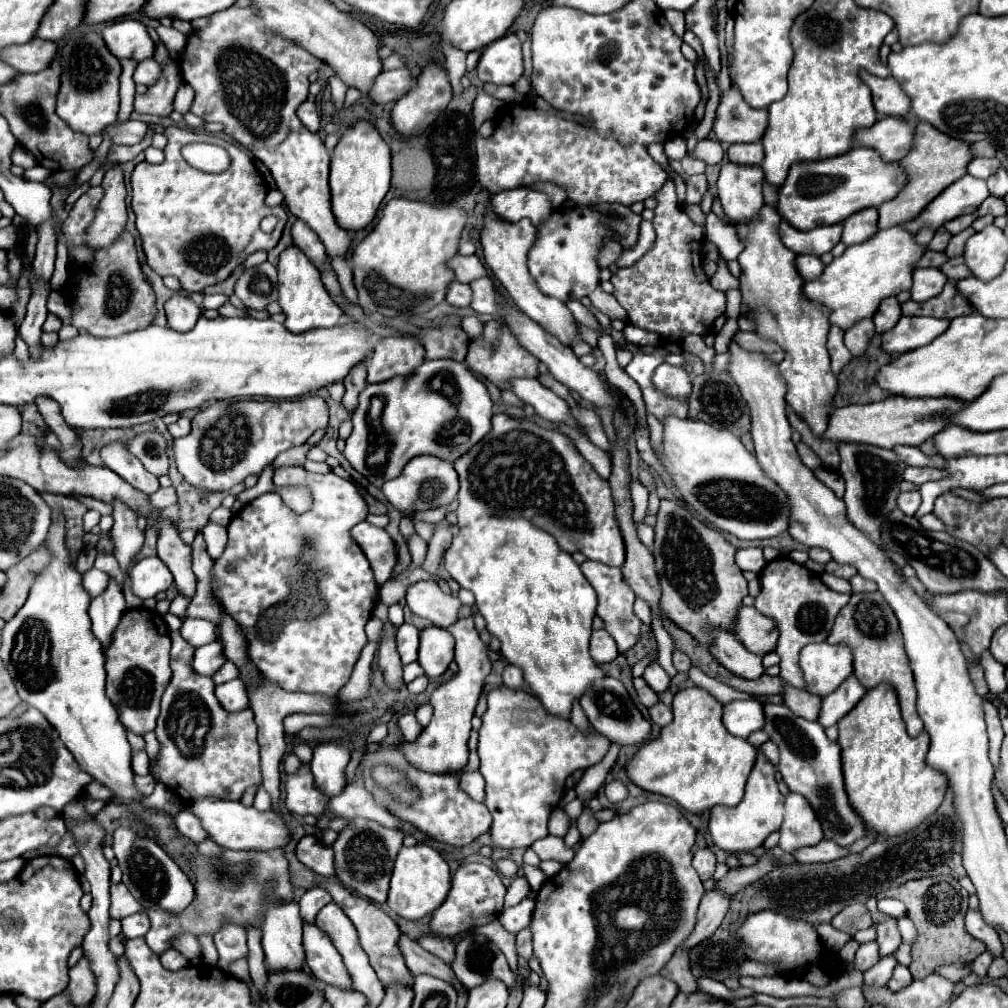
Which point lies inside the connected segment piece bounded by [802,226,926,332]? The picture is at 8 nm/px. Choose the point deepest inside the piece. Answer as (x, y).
(852, 287)

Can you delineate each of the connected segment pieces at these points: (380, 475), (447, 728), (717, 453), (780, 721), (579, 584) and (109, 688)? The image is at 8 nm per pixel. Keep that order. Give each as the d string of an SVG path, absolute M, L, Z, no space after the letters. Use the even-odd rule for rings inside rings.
M424 360L410 376L366 386L352 416L354 430L346 440L344 456L356 472L380 488L420 454L456 462L490 432L492 416L486 386L462 362Z
M472 616L462 618L460 622L452 624L448 628L448 632L456 640L456 648L454 648L456 658L454 660L456 660L460 670L458 670L456 678L452 678L450 682L444 682L432 694L430 704L432 704L434 714L432 714L430 724L418 736L418 740L414 744L408 744L408 742L400 744L400 750L404 752L404 756L416 768L422 768L426 772L436 772L436 774L458 772L466 766L466 762L468 762L468 738L470 738L470 730L472 730L470 720L474 716L474 708L478 704L478 698L480 698L480 692L484 686L484 678L492 670L492 662L488 658L488 646L480 640L480 636L474 628Z
M668 416L662 420L664 436L660 464L696 514L714 528L734 534L740 540L764 540L782 534L788 526L790 510L782 490L758 466L738 436L716 430L702 420Z
M764 704L764 732L770 736L770 740L780 748L780 764L778 770L782 772L782 780L788 784L792 792L800 792L816 814L820 816L824 838L834 840L836 844L848 848L858 838L866 836L866 828L856 816L854 810L850 810L850 802L846 798L844 790L844 778L842 778L842 762L840 762L840 746L836 742L830 742L824 734L824 728L818 722L804 720L800 716L794 716L794 712L784 704Z
M478 518L460 528L450 548L444 554L444 568L448 574L476 598L476 606L486 620L486 628L500 640L500 654L508 664L520 666L524 680L536 692L544 708L560 718L568 718L572 700L584 694L592 680L602 678L602 668L592 662L588 640L592 634L592 618L596 610L596 592L584 578L574 558L564 552L556 538L546 530L536 528L524 518Z
M146 608L128 610L116 634L112 634L112 646L106 650L106 696L120 714L120 722L134 734L146 734L156 728L160 714L160 698L170 682L170 634L164 618Z

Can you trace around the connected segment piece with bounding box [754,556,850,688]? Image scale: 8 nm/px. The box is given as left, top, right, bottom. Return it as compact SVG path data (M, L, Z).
M776 558L766 564L760 572L762 592L756 596L754 608L772 616L780 628L780 640L776 652L780 654L780 678L796 688L804 688L802 670L798 666L798 654L806 644L824 642L828 638L828 628L832 630L836 614L850 602L850 594L840 594L822 584L820 574L792 562L790 558Z

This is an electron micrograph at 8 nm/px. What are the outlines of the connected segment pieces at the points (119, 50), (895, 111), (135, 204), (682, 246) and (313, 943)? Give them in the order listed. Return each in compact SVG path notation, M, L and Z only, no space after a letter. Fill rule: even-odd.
M118 20L102 30L102 36L118 58L134 58L138 62L154 54L154 42L146 32L146 26L138 20Z
M862 70L860 78L870 88L872 102L878 114L884 114L884 116L906 116L908 114L910 110L908 96L900 90L898 82L892 76L880 78L880 76L874 76Z
M168 126L164 136L168 138L164 148L166 160L158 166L140 162L132 172L130 206L136 214L136 228L148 266L158 276L176 276L188 292L202 292L206 286L226 280L252 252L272 250L286 224L286 212L282 206L266 206L264 180L256 166L252 166L252 156L240 146L206 132L192 132L178 126ZM188 142L210 142L226 148L232 158L228 170L206 174L192 168L180 154ZM266 216L278 218L270 234L260 230L260 222Z
M668 178L654 194L654 230L656 240L652 250L628 268L618 268L610 282L614 284L616 300L626 310L630 324L660 334L666 342L680 344L688 334L706 336L712 324L726 310L726 294L710 286L710 278L702 268L704 226L694 224L678 204L674 182Z
M304 922L304 950L306 966L316 978L332 986L352 988L352 982L348 982L348 972L344 970L344 962L340 962L340 954L332 946L330 936L310 922Z

